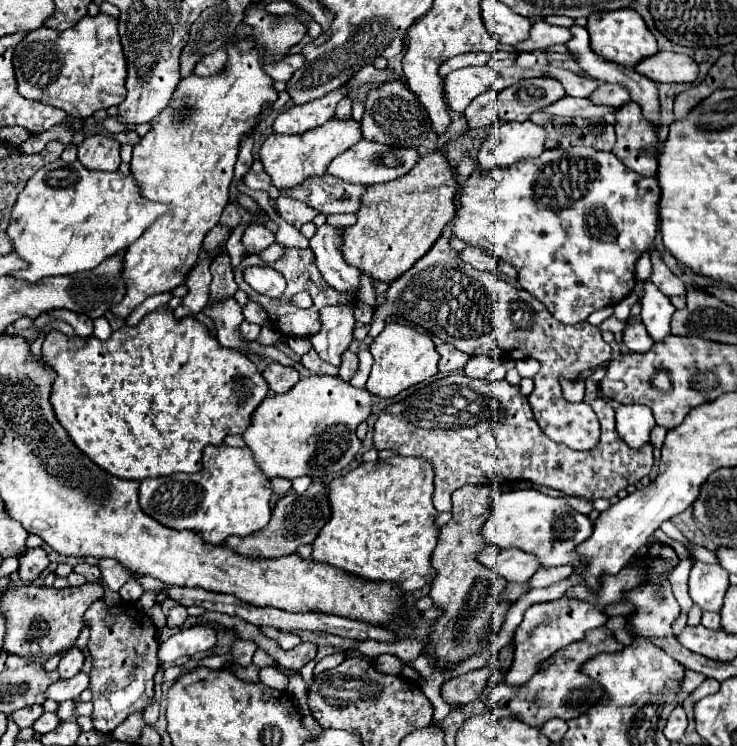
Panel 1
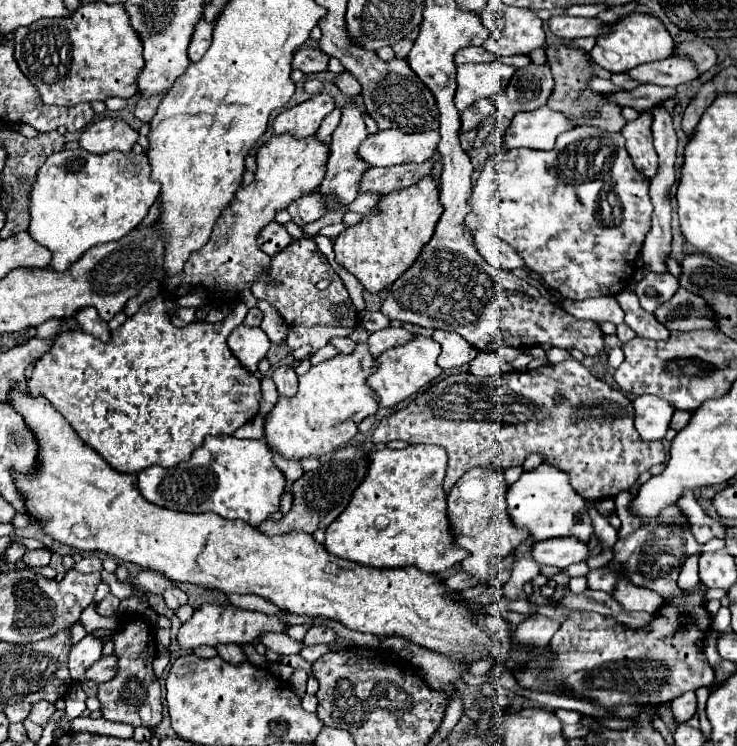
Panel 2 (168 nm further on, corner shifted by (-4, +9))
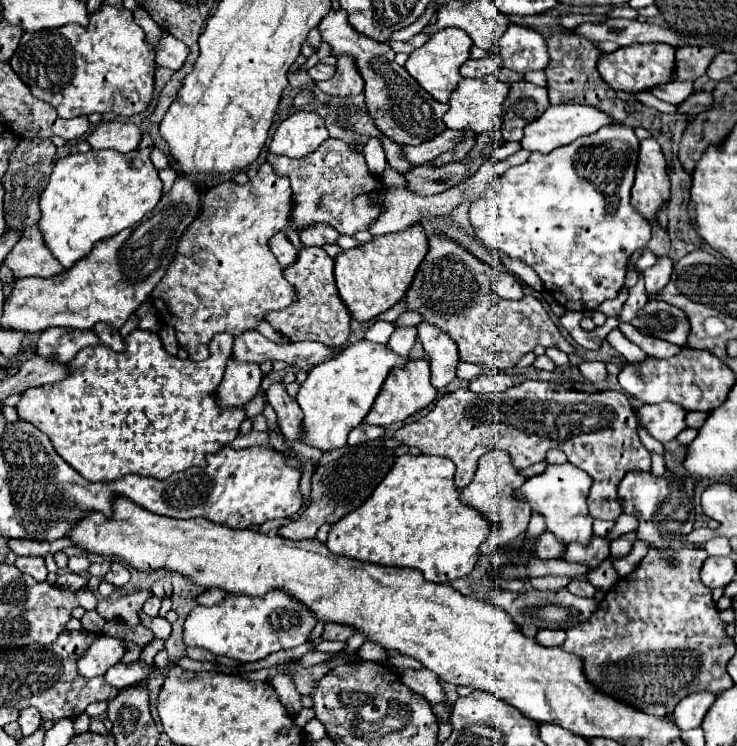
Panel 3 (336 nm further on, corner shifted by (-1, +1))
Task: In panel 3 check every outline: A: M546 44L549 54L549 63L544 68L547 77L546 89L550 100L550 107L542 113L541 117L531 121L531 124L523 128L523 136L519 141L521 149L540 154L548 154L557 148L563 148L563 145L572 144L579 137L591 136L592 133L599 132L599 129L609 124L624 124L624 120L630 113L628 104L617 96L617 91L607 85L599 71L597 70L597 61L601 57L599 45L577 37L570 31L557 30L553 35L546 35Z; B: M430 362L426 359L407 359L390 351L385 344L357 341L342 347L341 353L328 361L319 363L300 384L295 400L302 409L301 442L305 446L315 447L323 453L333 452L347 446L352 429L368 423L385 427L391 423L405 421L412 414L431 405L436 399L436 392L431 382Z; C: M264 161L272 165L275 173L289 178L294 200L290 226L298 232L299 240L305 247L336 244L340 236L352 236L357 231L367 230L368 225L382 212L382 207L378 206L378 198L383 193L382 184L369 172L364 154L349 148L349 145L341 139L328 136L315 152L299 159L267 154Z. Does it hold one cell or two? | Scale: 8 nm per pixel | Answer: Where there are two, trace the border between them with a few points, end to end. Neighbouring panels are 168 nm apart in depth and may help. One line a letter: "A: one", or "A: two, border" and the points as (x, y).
A: two, border (550, 104), (588, 104), (604, 112), (611, 119), (611, 123)
B: two, border (407, 359), (404, 364), (396, 366), (385, 377), (363, 421)
C: two, border (298, 232), (311, 224), (325, 223), (329, 224), (340, 235)

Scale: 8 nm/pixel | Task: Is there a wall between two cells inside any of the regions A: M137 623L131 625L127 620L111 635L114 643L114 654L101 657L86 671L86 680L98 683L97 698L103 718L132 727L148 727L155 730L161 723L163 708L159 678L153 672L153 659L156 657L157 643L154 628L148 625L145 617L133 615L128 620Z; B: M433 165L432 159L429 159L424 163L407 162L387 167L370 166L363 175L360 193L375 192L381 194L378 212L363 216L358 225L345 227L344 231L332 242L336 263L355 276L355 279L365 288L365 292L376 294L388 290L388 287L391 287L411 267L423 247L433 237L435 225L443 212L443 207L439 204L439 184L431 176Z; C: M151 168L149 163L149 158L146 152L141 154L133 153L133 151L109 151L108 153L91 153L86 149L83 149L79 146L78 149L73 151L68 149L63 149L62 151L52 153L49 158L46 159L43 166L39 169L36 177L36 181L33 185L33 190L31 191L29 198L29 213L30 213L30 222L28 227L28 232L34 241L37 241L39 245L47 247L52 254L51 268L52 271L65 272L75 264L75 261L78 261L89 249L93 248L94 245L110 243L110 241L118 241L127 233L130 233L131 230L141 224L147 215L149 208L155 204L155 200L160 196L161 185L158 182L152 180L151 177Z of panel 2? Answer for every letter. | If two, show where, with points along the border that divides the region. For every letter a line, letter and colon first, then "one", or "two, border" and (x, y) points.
A: two, border (115, 654), (117, 658), (117, 672), (113, 677), (98, 684)
B: two, border (430, 176), (424, 177), (410, 187), (400, 188), (381, 196)
C: one

